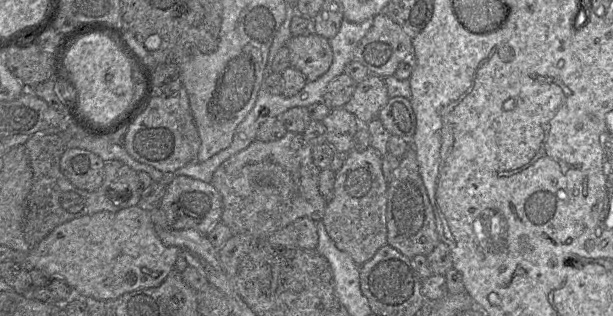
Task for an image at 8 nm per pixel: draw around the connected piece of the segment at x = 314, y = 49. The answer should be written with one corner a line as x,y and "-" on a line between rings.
315,32
292,36
285,46
289,51
290,67
300,71
307,82
320,78
332,64
329,40

